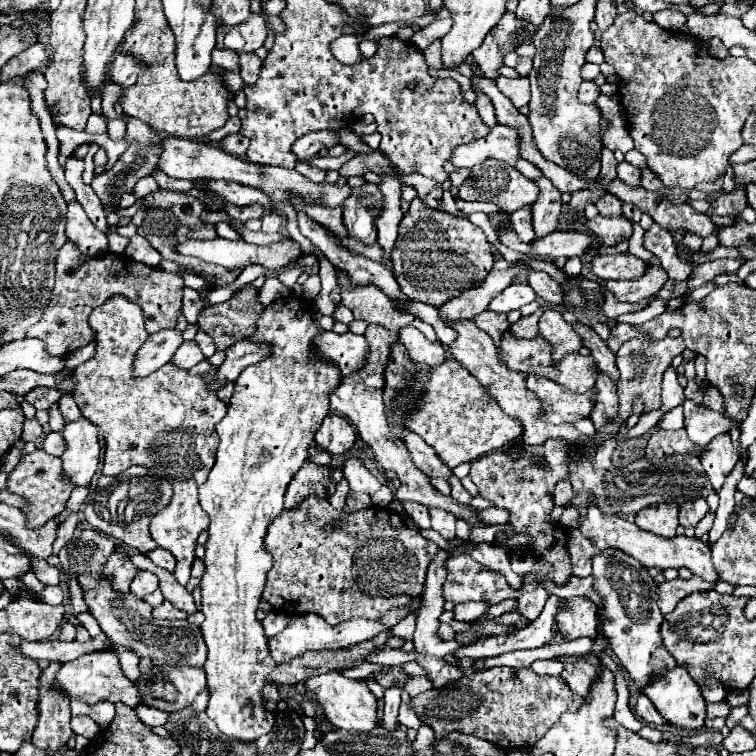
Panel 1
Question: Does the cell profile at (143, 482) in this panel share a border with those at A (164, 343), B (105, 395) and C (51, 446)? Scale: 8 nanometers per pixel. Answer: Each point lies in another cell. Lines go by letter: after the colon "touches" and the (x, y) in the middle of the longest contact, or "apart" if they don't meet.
A: apart
B: touches (159, 509)
C: apart

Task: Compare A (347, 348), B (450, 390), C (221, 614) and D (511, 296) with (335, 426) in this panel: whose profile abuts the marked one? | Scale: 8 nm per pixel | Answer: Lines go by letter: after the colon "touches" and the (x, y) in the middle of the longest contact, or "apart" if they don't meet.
A: apart
B: apart
C: touches (320, 426)
D: apart

